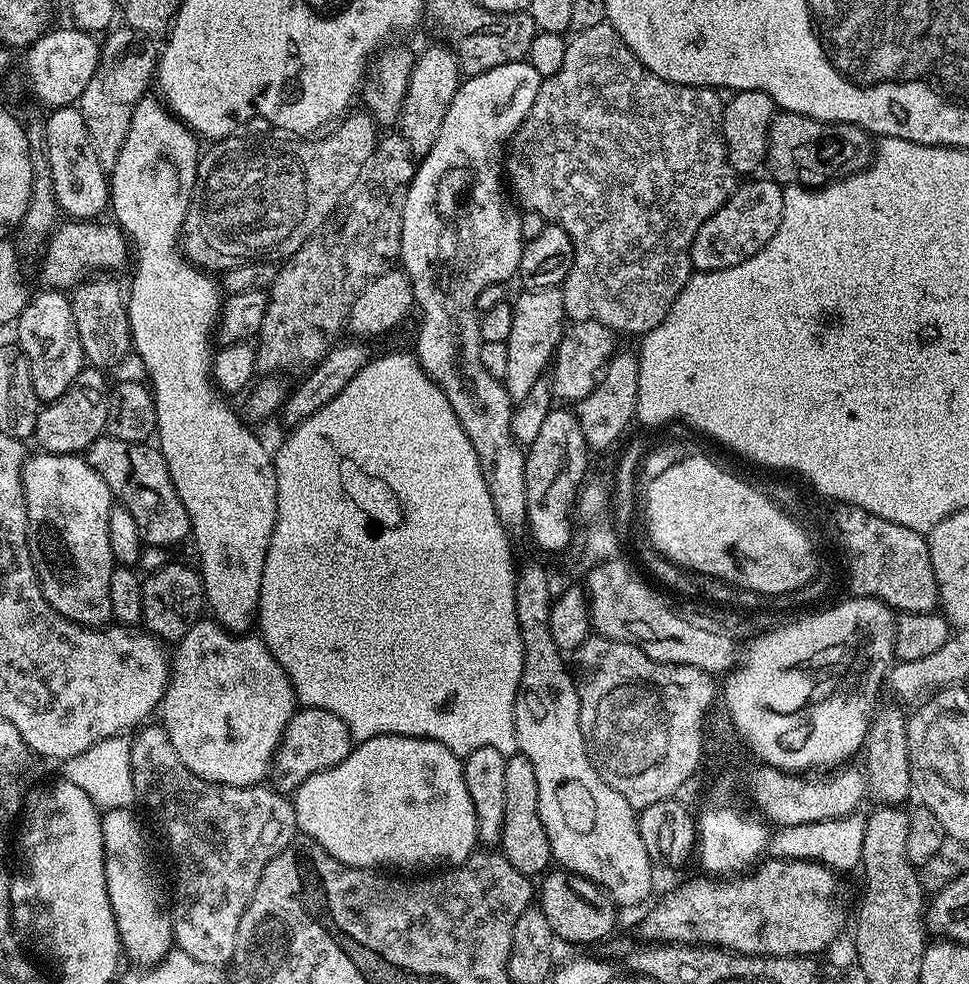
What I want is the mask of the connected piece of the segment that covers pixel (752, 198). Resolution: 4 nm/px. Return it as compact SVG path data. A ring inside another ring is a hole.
M752 178L749 184L741 183L732 196L721 208L710 218L706 218L706 222L702 222L702 226L698 230L698 234L694 234L694 242L692 243L692 267L698 272L713 272L714 270L726 270L730 266L738 266L738 262L746 262L746 258L754 258L754 254L758 254L758 250L762 250L762 246L766 246L766 242L770 242L770 238L774 238L774 230L778 230L778 222L782 222L782 206L784 205L784 188L777 184L771 178L763 178L764 180L756 180L760 178Z

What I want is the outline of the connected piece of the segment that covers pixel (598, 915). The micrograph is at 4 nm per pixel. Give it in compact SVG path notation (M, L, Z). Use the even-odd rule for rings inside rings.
M552 870L543 877L544 885L538 888L538 907L550 921L557 941L568 944L596 944L616 928L618 906L612 897L582 874Z

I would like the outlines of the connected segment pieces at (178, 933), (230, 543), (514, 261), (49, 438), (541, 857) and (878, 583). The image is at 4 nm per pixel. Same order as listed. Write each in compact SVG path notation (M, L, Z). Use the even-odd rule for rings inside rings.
M159 723L151 724L141 727L131 737L130 770L134 774L136 799L141 805L144 803L152 811L153 818L160 823L160 828L164 831L164 840L172 851L173 862L176 863L176 896L174 892L170 900L172 939L179 951L190 954L190 958L195 958L197 962L224 966L231 961L234 954L234 942L238 942L238 922L242 922L242 914L246 914L246 906L250 906L250 898L254 898L254 890L258 890L258 878L262 878L262 870L266 870L266 866L270 866L270 862L274 862L274 858L278 858L278 854L282 854L282 850L286 850L286 846L290 846L293 840L297 839L296 806L285 793L277 792L272 786L253 784L250 788L239 788L198 778L198 774L191 772L178 758L174 750L174 742L170 742L170 734L166 734L166 730Z
M145 98L134 106L130 134L126 134L122 154L118 154L118 162L110 170L110 212L116 215L115 223L128 238L134 264L136 260L132 293L129 291L126 296L132 346L135 355L142 358L156 403L155 439L166 458L174 490L178 490L178 498L182 498L192 524L190 536L193 541L196 539L196 552L200 555L198 571L204 581L207 607L216 623L230 632L244 634L251 624L253 627L257 623L260 611L264 563L276 525L276 465L273 453L267 452L263 442L247 428L249 425L236 417L235 410L224 401L225 393L216 387L212 374L212 336L214 340L214 329L222 311L222 288L208 277L211 275L205 269L188 261L178 243L196 185L201 141L183 120L176 119L156 100Z
M527 59L515 60L509 64L494 66L485 72L469 75L461 83L460 89L454 94L454 102L450 102L450 110L446 110L446 122L442 122L442 130L438 130L438 142L434 142L434 146L419 161L412 184L406 194L406 206L402 210L402 250L400 251L399 263L412 283L414 298L418 305L418 316L420 312L420 333L416 336L414 355L419 360L420 369L424 372L425 377L433 380L442 390L442 394L446 394L446 402L450 402L450 406L454 410L462 430L466 430L466 438L470 438L470 446L474 446L474 450L478 454L478 466L482 470L482 478L486 478L486 490L490 490L490 502L494 502L494 510L498 514L498 518L504 524L504 527L509 530L515 530L515 528L523 529L528 523L526 470L524 469L526 452L513 439L512 431L510 430L510 418L512 417L512 409L514 407L510 394L504 388L503 383L490 378L490 374L486 371L486 366L482 366L482 350L480 349L482 343L480 337L481 313L476 311L475 299L478 298L478 294L482 290L486 290L491 284L503 285L507 282L506 280L510 279L511 276L513 279L520 271L520 259L522 258L522 250L526 242L522 238L521 213L519 211L516 212L517 205L513 203L509 193L506 191L506 180L504 177L506 172L506 149L512 135L514 135L518 130L518 126L526 118L526 114L530 114L530 106L534 106L534 98L540 89L541 79L542 77L538 74L538 70L534 70L534 66L529 64Z
M85 366L70 382L70 390L62 394L62 398L47 401L36 415L36 431L34 441L36 448L50 454L66 454L74 456L87 453L88 448L98 437L105 435L108 423L106 410L108 409L108 394L110 383L99 368Z
M519 754L508 757L506 762L506 822L502 822L498 848L514 870L529 878L547 873L553 863L550 838L546 838L546 826L542 826L538 810L538 778L534 775L534 765L530 758Z
M853 504L837 507L835 510L836 528L840 531L844 560L848 563L849 593L852 596L869 596L880 600L900 614L936 612L940 604L940 591L934 578L934 566L930 562L930 550L925 533L910 530L910 526L898 526L898 522L886 522L886 518L878 518L878 514L870 514Z

